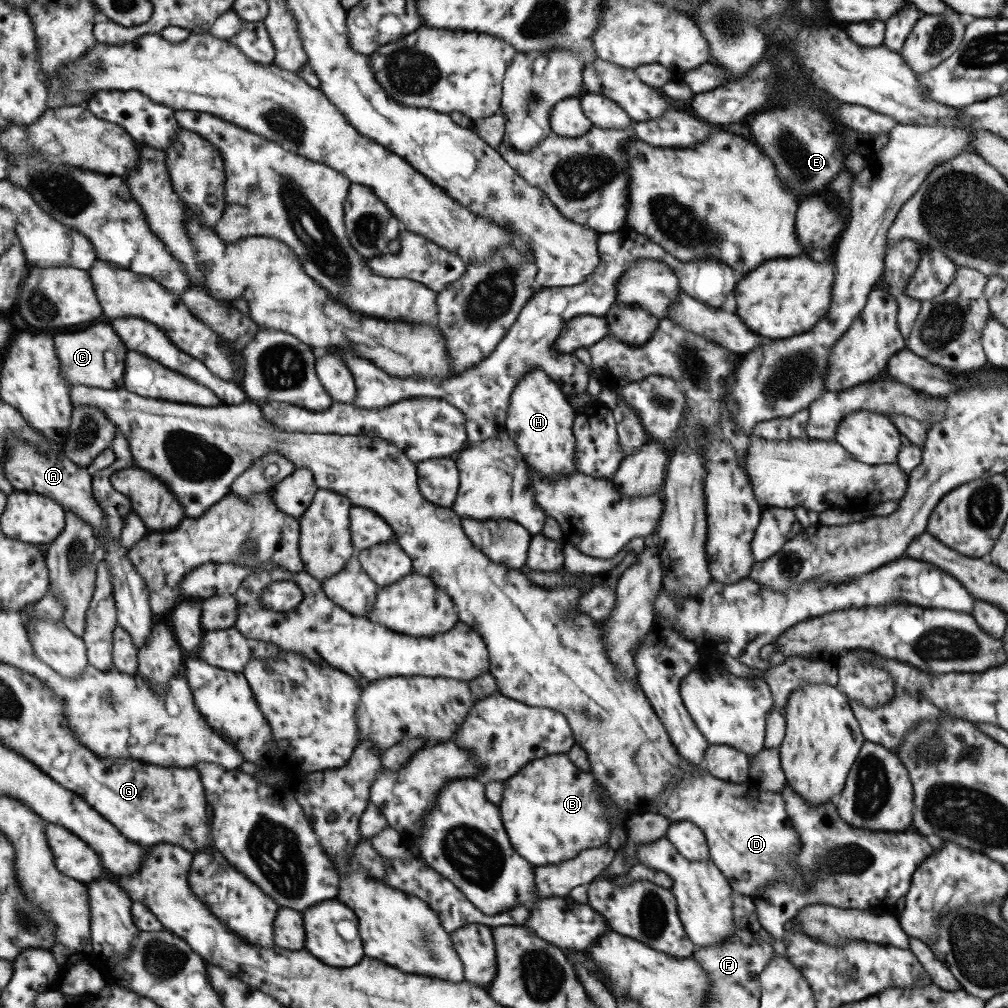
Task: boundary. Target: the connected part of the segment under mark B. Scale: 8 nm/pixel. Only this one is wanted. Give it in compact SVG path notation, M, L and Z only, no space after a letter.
M566 753L530 760L503 783L502 797L498 804L500 819L511 847L529 864L535 867L557 865L575 859L583 850L607 845L612 826L608 823L608 810L603 809L600 801L602 788L590 772L580 771L569 762Z

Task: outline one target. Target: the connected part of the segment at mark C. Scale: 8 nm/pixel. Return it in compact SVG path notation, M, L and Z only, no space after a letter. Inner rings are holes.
M105 321L105 324L89 326L81 332L57 334L57 336L53 336L52 342L56 357L59 360L61 375L69 385L87 386L102 390L123 388L123 358L125 358L127 350L107 321ZM105 352L111 352L115 356L115 364L113 364L111 370L107 370L103 362Z

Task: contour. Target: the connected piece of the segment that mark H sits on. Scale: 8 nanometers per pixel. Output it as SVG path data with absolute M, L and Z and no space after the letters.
M539 368L521 376L509 396L509 406L505 417L503 432L515 443L523 460L540 474L540 477L554 479L574 473L574 445L572 424L575 410L570 406L555 382Z

